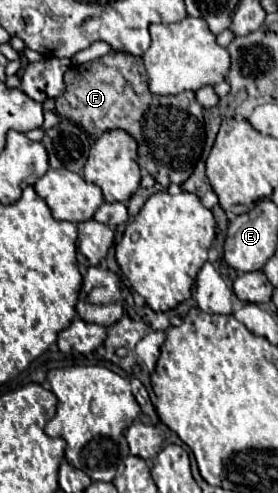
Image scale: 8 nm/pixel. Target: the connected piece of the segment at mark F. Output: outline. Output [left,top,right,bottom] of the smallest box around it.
[56,52,204,184]

